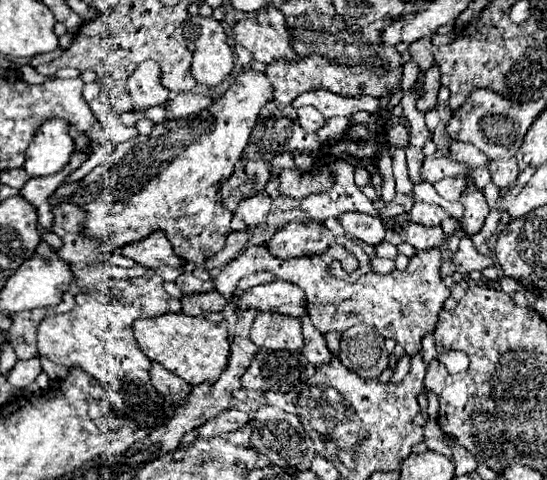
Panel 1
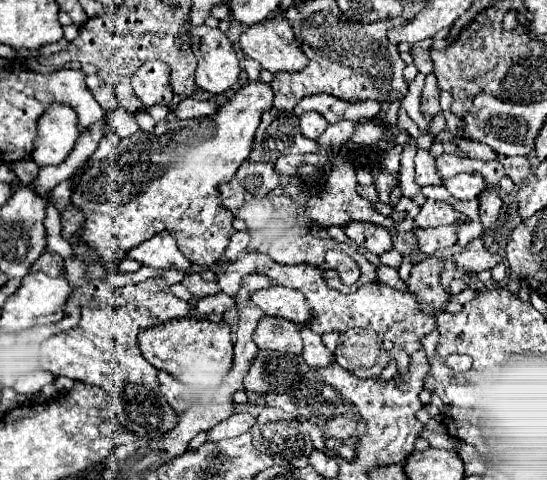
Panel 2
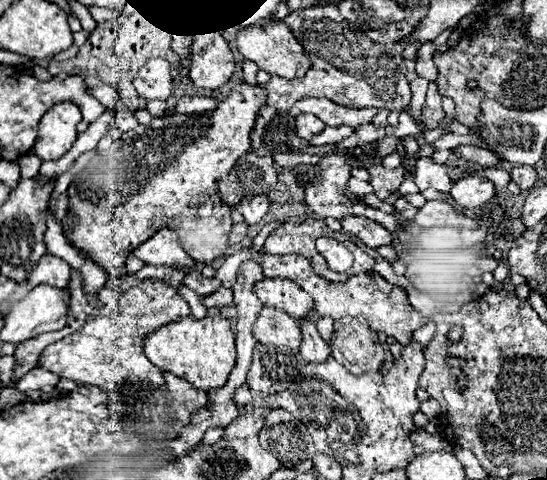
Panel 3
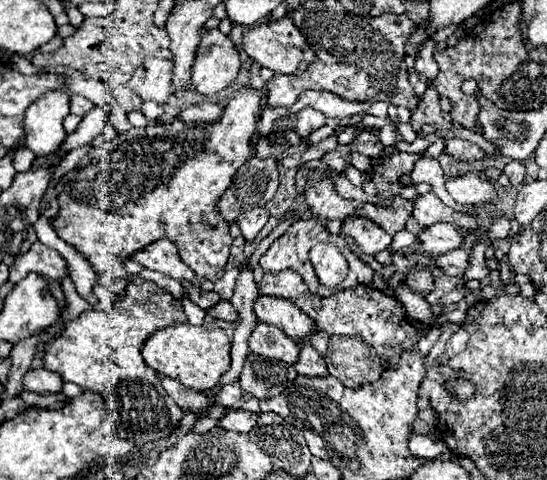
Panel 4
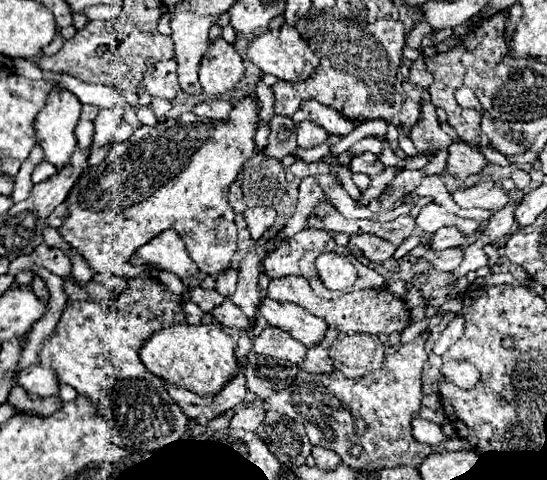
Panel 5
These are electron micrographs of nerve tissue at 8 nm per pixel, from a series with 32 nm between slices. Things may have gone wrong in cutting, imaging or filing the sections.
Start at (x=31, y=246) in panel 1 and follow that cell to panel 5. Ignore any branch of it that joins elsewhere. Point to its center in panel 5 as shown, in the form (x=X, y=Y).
(x=16, y=232)

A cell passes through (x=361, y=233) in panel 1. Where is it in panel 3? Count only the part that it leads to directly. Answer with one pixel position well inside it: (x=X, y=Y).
(x=373, y=234)

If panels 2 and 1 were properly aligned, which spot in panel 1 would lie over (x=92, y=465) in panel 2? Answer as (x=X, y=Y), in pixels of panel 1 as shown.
(x=88, y=461)

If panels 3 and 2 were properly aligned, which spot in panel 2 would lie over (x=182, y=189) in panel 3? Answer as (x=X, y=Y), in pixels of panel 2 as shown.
(x=183, y=194)

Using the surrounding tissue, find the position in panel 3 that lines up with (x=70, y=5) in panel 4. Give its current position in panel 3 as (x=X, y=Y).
(x=84, y=13)

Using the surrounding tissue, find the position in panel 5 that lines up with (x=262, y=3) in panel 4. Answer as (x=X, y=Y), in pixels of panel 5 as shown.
(x=264, y=9)

